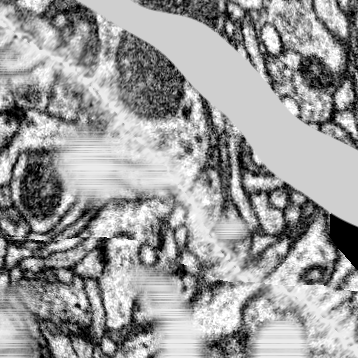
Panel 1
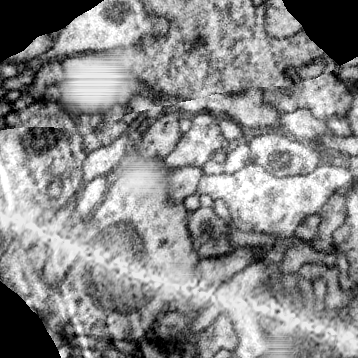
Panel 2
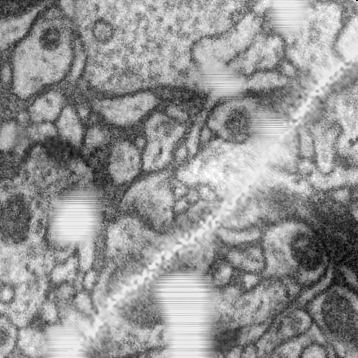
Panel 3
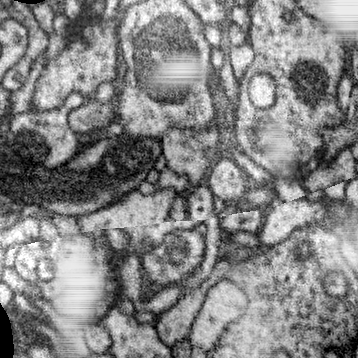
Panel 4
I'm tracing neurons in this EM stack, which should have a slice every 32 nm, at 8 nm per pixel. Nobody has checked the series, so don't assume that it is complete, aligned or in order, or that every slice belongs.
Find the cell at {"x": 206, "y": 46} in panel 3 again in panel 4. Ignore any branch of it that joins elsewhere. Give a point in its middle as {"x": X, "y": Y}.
{"x": 225, "y": 303}

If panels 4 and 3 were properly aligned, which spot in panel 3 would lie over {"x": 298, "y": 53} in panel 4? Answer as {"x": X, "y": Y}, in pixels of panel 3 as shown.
{"x": 11, "y": 256}

